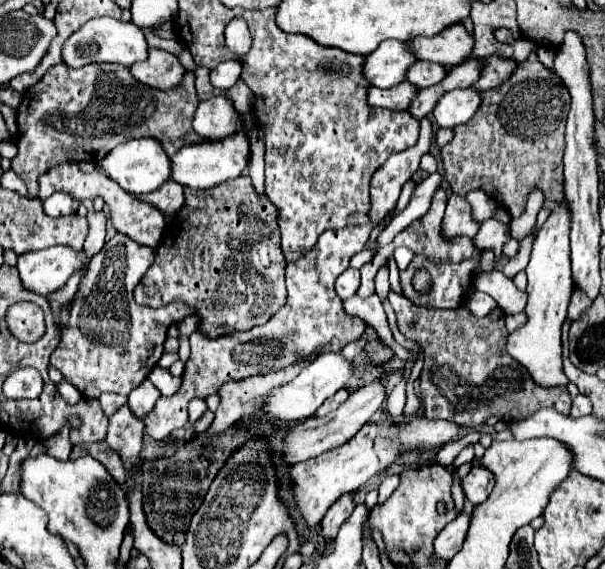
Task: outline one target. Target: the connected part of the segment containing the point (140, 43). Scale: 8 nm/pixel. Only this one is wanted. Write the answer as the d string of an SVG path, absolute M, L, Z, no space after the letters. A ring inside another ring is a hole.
M96 17L86 21L76 33L72 33L62 45L62 63L76 69L88 63L120 63L130 67L136 61L144 61L148 53L144 33L130 23L112 19L112 17Z

